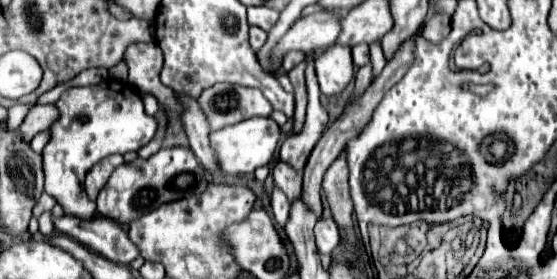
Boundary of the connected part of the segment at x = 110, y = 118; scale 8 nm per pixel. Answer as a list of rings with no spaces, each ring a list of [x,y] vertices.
[[[103,81],[85,89],[67,89],[57,101],[57,107],[61,117],[53,123],[53,137],[43,149],[45,193],[55,197],[65,215],[93,219],[95,203],[83,191],[87,171],[107,155],[139,151],[153,139],[157,121],[143,111],[141,97],[135,95],[127,83],[119,81]]]

